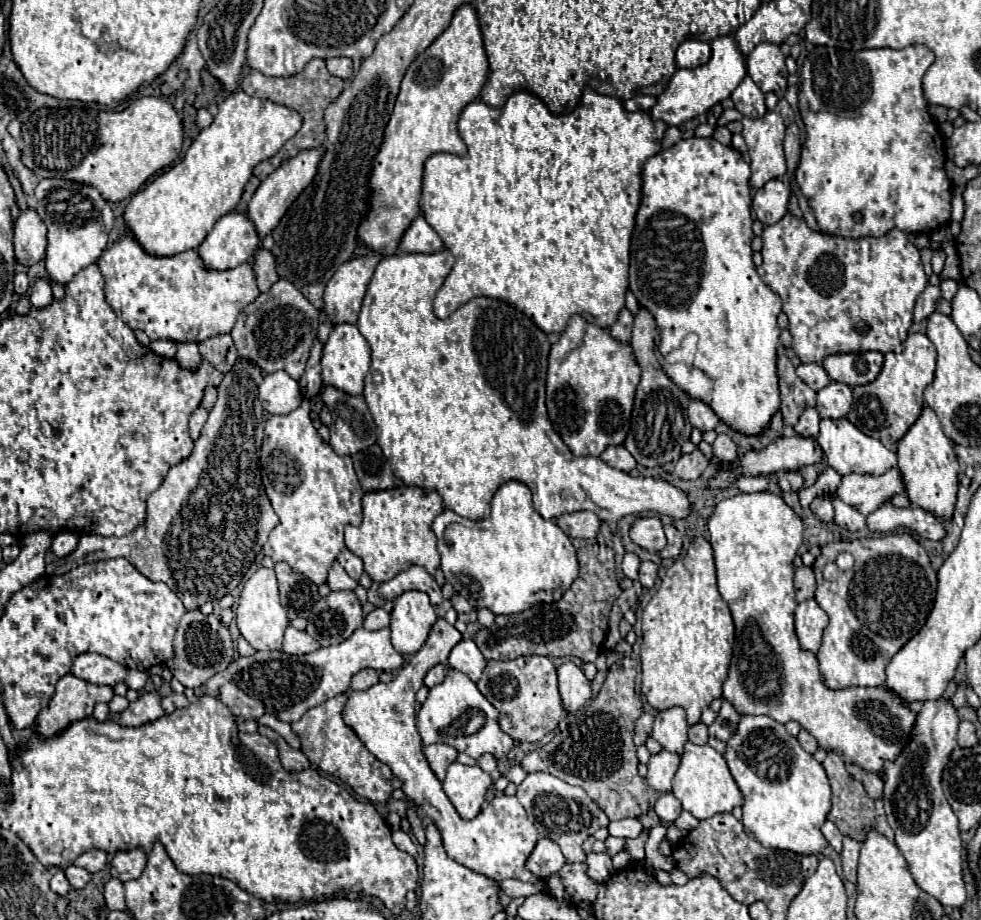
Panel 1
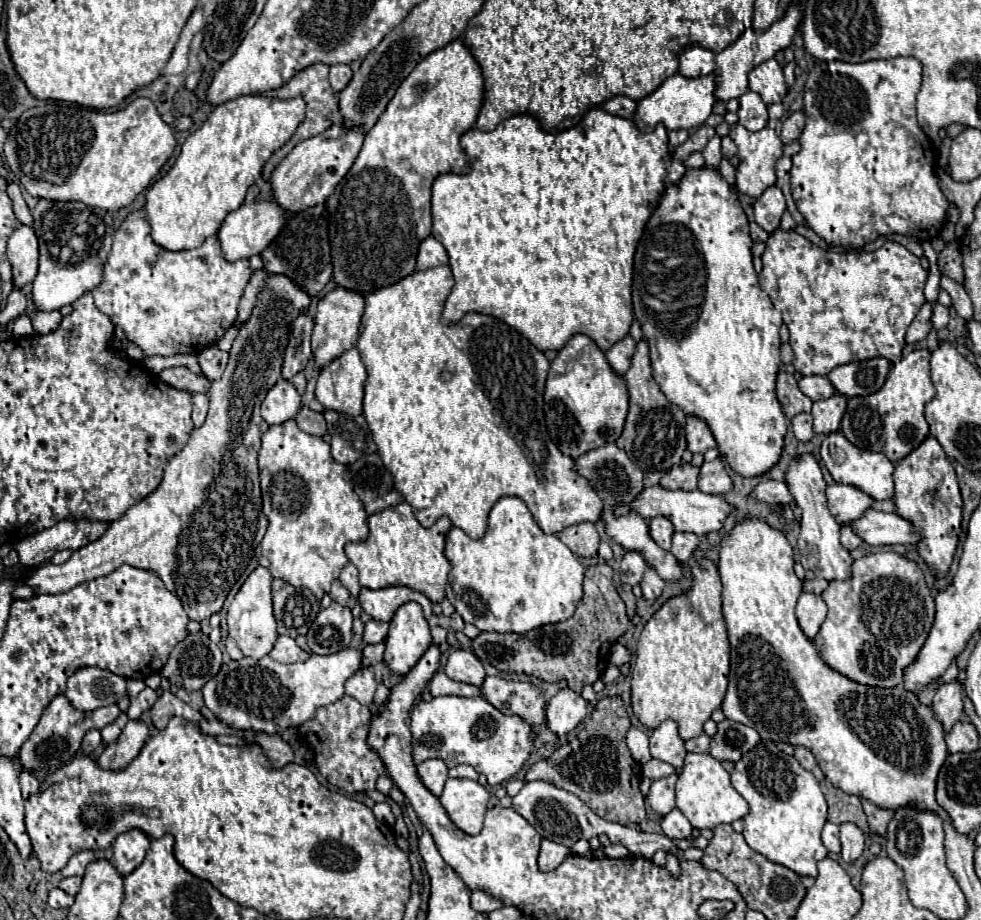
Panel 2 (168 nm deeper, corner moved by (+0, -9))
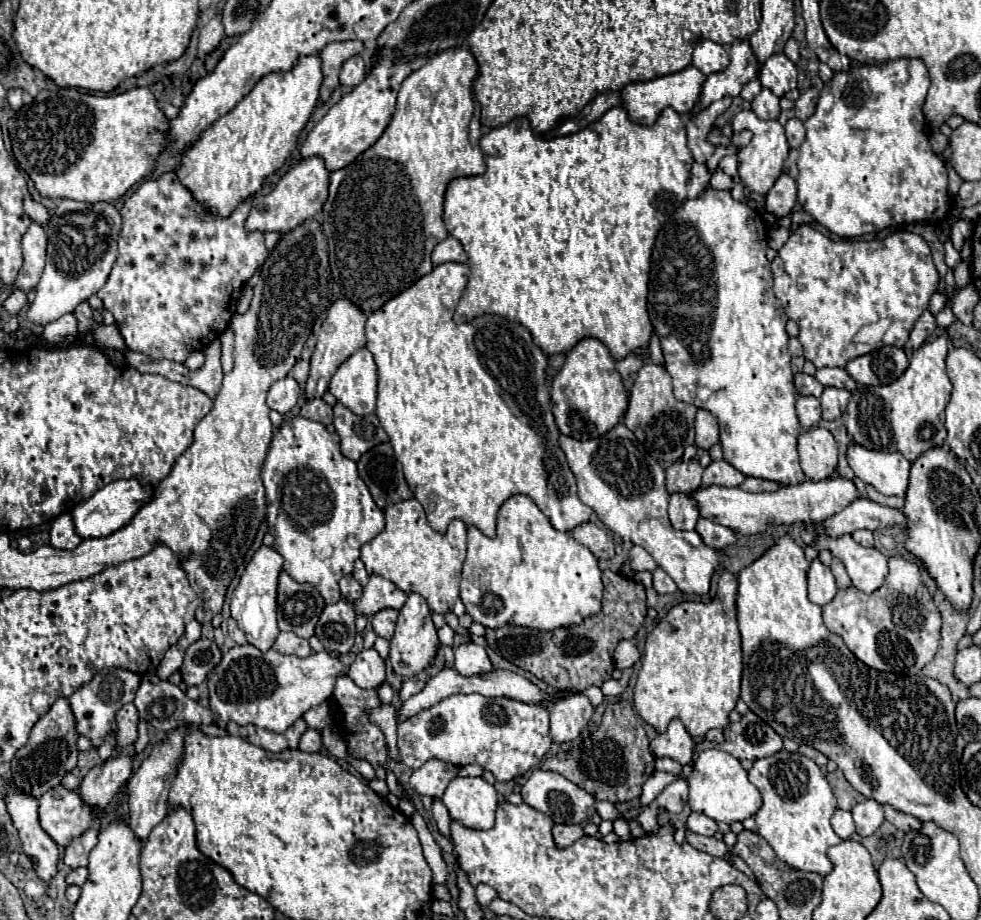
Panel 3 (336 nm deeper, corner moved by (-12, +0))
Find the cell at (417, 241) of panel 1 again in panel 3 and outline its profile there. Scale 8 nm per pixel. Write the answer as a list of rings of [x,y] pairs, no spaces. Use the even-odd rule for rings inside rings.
[[[449,236],[435,246],[435,250],[431,254],[431,260],[433,260],[435,266],[445,264],[445,262],[467,262],[467,254],[465,254],[461,242],[457,238]]]

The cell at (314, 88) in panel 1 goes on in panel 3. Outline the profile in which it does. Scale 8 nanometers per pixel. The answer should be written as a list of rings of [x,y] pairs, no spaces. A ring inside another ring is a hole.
[[[349,40],[349,42],[331,42],[327,44],[321,52],[321,66],[323,66],[323,86],[319,94],[319,104],[325,104],[335,88],[339,86],[339,70],[343,62],[363,50],[363,44],[359,40]]]

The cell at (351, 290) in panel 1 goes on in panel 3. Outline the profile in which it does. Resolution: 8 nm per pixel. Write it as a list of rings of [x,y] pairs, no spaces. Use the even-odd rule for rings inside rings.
[[[339,298],[331,304],[329,312],[327,312],[327,318],[321,326],[321,332],[319,332],[319,340],[317,340],[317,346],[313,350],[313,356],[311,356],[311,374],[309,374],[309,380],[303,384],[303,392],[307,398],[319,398],[323,396],[323,392],[327,390],[329,386],[329,380],[331,376],[335,374],[335,370],[353,354],[357,352],[359,348],[365,346],[365,322],[367,322],[367,314],[355,306],[353,302],[349,302],[347,298]]]

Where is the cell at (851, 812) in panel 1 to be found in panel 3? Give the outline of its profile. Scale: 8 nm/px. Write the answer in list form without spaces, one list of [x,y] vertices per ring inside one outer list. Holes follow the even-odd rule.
[[[835,770],[835,772],[827,774],[827,780],[829,780],[831,788],[833,788],[833,794],[837,798],[837,806],[841,810],[851,810],[855,804],[867,800],[861,792],[853,790],[853,786],[849,786],[849,782],[843,778],[841,770]]]

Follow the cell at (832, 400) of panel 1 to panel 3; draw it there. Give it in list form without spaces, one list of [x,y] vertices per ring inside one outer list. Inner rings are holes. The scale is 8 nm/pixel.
[[[825,388],[821,394],[821,408],[823,408],[823,420],[837,420],[845,412],[849,404],[851,392],[843,388]]]

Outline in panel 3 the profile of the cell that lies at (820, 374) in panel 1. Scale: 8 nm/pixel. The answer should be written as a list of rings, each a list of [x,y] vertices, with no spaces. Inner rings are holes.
[[[821,368],[821,370],[815,372],[815,378],[823,386],[845,388],[845,390],[853,390],[855,388],[855,380],[843,368]]]

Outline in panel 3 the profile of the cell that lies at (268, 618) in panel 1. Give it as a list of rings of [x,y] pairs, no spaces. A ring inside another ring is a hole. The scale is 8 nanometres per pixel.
[[[261,546],[251,562],[247,564],[239,586],[233,592],[231,598],[231,618],[237,622],[237,626],[245,632],[247,642],[259,648],[261,652],[269,650],[273,642],[277,640],[279,628],[277,628],[277,584],[279,584],[279,572],[283,568],[283,556],[275,552],[273,548]]]

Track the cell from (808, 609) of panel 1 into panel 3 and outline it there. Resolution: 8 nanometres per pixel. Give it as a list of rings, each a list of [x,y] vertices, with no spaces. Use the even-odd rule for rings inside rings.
[[[819,560],[811,562],[809,568],[809,600],[817,606],[825,606],[835,598],[837,586],[829,568],[825,568]]]

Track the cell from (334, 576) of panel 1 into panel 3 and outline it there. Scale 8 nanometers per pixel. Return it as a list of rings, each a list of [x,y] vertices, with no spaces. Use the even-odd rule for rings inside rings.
[[[345,576],[345,578],[341,578],[341,582],[339,582],[339,586],[341,586],[341,594],[347,598],[347,600],[359,600],[361,598],[361,584],[353,578],[353,576]]]

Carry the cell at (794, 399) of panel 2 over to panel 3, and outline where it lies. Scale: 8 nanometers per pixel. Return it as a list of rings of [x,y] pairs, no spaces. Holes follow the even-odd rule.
[[[799,372],[795,374],[795,390],[799,396],[815,396],[819,398],[821,392],[823,392],[823,386],[809,374],[805,372]]]

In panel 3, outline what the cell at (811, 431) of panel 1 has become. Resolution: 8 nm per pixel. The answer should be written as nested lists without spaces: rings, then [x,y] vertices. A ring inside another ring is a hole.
[[[799,396],[797,398],[797,416],[799,416],[799,422],[805,430],[809,428],[815,428],[821,420],[821,404],[817,398],[813,396]]]

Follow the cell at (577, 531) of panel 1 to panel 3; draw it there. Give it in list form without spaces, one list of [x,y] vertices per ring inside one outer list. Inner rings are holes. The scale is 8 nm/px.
[[[583,522],[573,530],[573,538],[587,546],[597,558],[611,558],[615,554],[615,540],[607,528],[601,528],[593,522]]]

